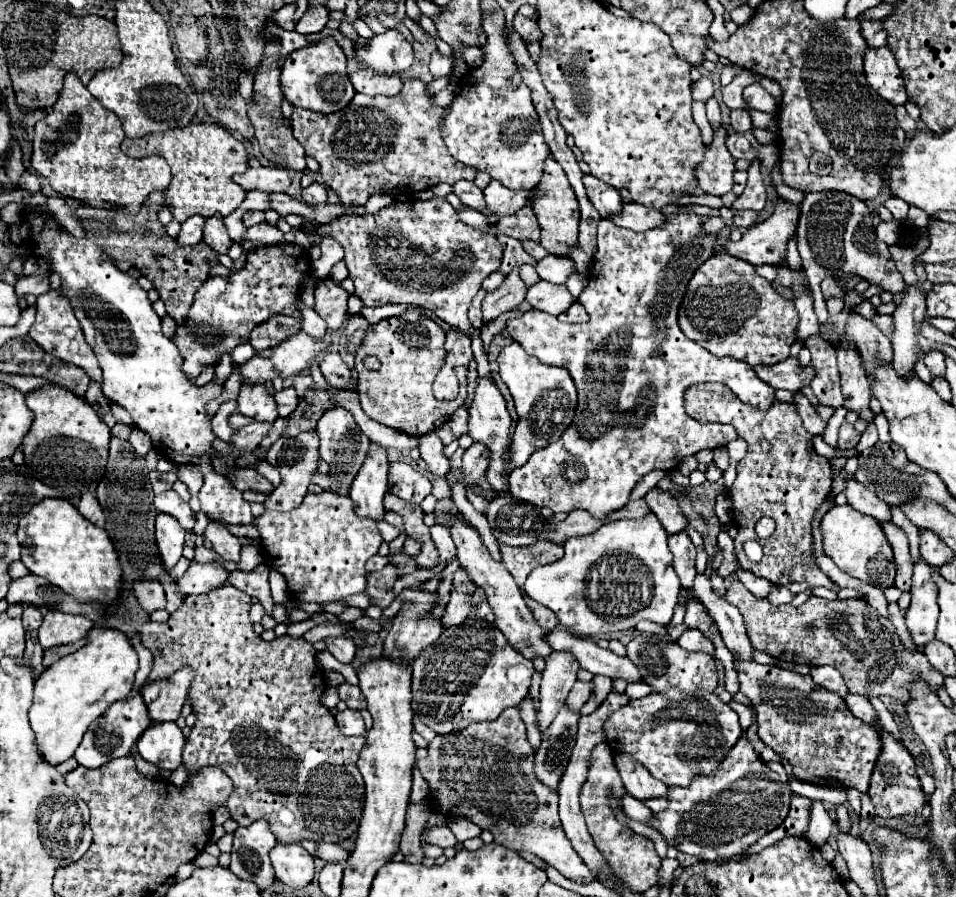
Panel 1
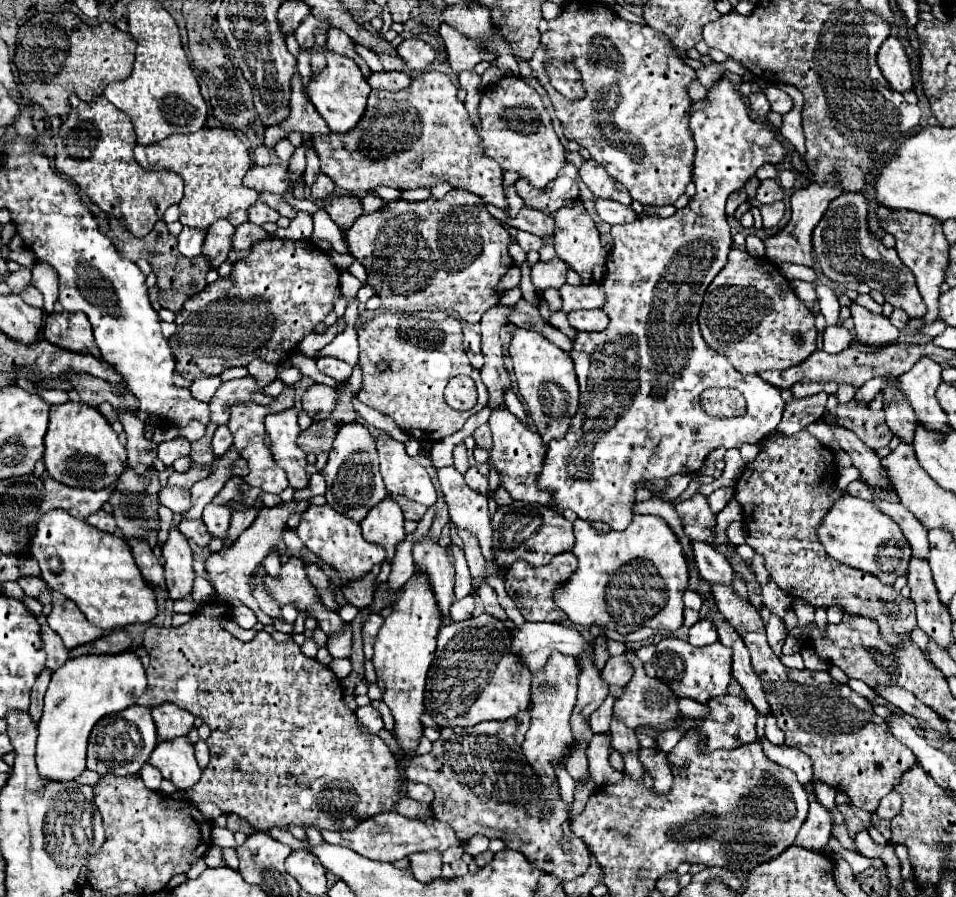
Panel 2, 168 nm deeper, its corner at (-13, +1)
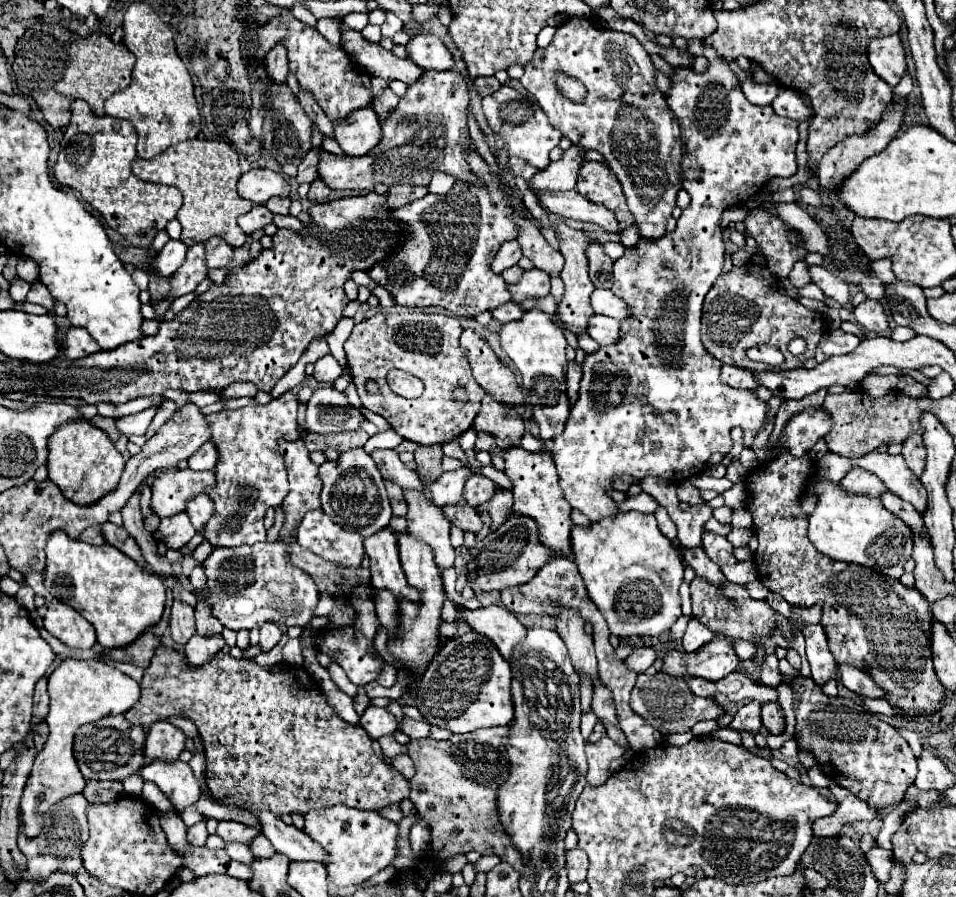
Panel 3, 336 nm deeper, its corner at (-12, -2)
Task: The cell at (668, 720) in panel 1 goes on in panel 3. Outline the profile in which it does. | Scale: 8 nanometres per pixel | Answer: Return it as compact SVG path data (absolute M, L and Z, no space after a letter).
M750 701L750 703L746 703L746 705L736 713L736 717L732 719L732 723L730 723L728 729L748 731L748 733L756 735L758 729L762 727L760 709L762 709L762 703L760 703L760 701Z

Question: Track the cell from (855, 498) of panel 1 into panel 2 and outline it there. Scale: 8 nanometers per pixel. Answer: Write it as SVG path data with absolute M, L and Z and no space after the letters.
M873 500L873 504L899 524L899 528L903 530L905 538L909 540L909 544L913 548L913 554L917 554L921 558L929 556L927 530L905 506L901 506L901 504L889 504L889 502L881 502L881 500Z

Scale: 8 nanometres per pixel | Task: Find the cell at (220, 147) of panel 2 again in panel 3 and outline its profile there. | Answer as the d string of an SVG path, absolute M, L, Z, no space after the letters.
M190 139L174 145L160 157L144 161L140 157L132 163L132 173L148 183L174 185L184 195L184 205L178 211L178 221L182 225L182 243L192 247L196 243L206 243L210 237L222 237L230 247L238 249L246 243L246 235L238 229L238 215L252 209L250 201L240 199L236 193L236 183L242 175L238 163L238 151L222 140Z

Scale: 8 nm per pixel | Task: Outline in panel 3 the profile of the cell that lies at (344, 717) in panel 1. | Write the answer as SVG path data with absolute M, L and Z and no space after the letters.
M368 707L366 713L360 717L362 721L362 727L366 729L366 733L372 737L372 739L380 739L384 735L390 735L398 729L398 723L394 719L392 713L388 713L386 709L382 707Z

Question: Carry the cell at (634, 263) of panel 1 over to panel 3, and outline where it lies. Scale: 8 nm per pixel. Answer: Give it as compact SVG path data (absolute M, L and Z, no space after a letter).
M706 41L702 43L702 55L708 59L706 71L704 73L696 73L692 67L676 67L674 73L670 75L672 87L666 93L668 107L676 115L678 125L680 125L680 131L682 131L682 135L680 135L680 139L682 139L682 163L680 163L680 167L682 167L682 189L688 191L690 205L682 211L682 217L678 219L678 225L676 225L676 231L674 233L666 233L660 241L640 241L638 247L626 249L624 257L620 257L614 263L614 287L612 287L612 293L618 295L620 299L624 299L630 305L630 309L632 309L632 321L622 321L622 337L620 337L620 341L616 345L600 347L598 353L586 357L584 367L582 367L582 373L584 375L582 375L582 381L580 381L580 397L578 397L576 405L570 411L568 425L566 425L564 433L560 437L556 437L556 441L554 441L554 463L556 463L558 475L560 475L560 487L564 491L564 497L568 499L568 503L574 509L578 509L584 515L588 515L590 521L600 521L600 517L612 517L612 515L618 513L616 503L608 497L608 489L612 489L612 479L616 475L628 473L628 475L632 475L636 479L638 477L646 477L646 475L654 475L654 477L660 477L660 479L666 479L666 481L672 481L672 483L690 479L690 475L702 473L702 469L704 469L704 465L706 465L706 461L708 461L708 457L712 453L718 451L718 453L726 455L732 449L732 437L730 437L732 427L740 425L744 429L744 447L750 447L752 441L754 441L756 431L762 427L762 423L766 419L766 403L760 401L752 391L748 391L748 389L732 389L732 387L728 387L728 385L724 385L720 381L720 365L722 363L716 357L708 355L706 349L704 349L704 345L700 343L700 315L702 315L704 295L710 291L712 283L722 273L724 241L722 241L722 229L718 227L718 221L720 221L722 211L728 209L728 207L740 205L744 201L742 195L748 195L748 199L754 197L762 189L762 185L766 181L770 181L772 177L792 177L796 173L798 123L796 121L788 121L788 119L776 115L770 105L766 105L766 107L752 105L744 97L744 93L740 89L740 81L734 75L732 67L716 53L716 49L712 45L706 45Z

